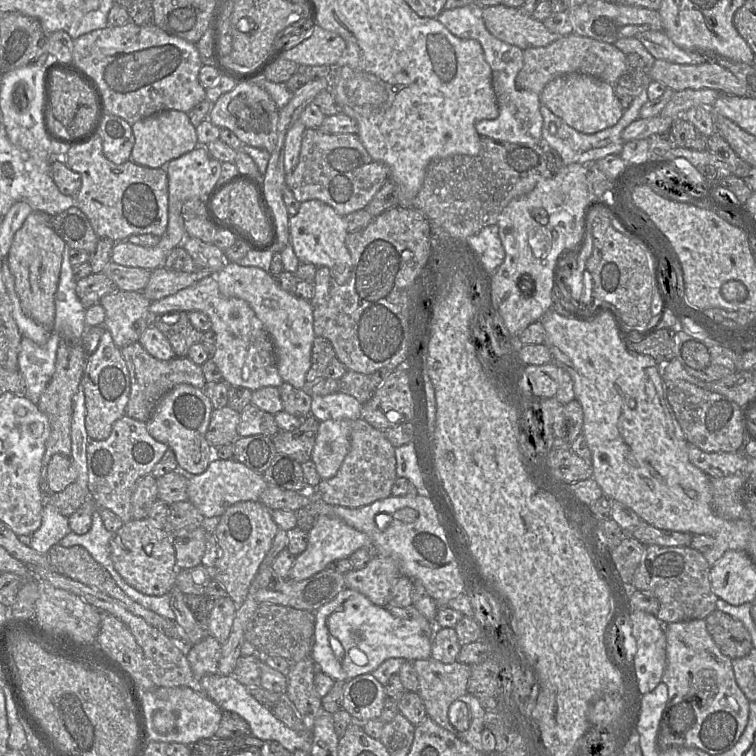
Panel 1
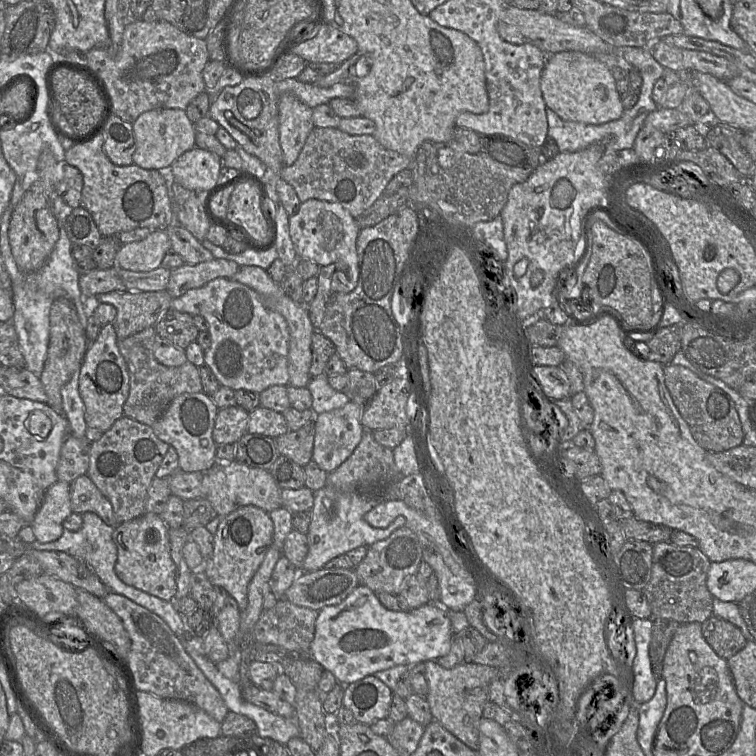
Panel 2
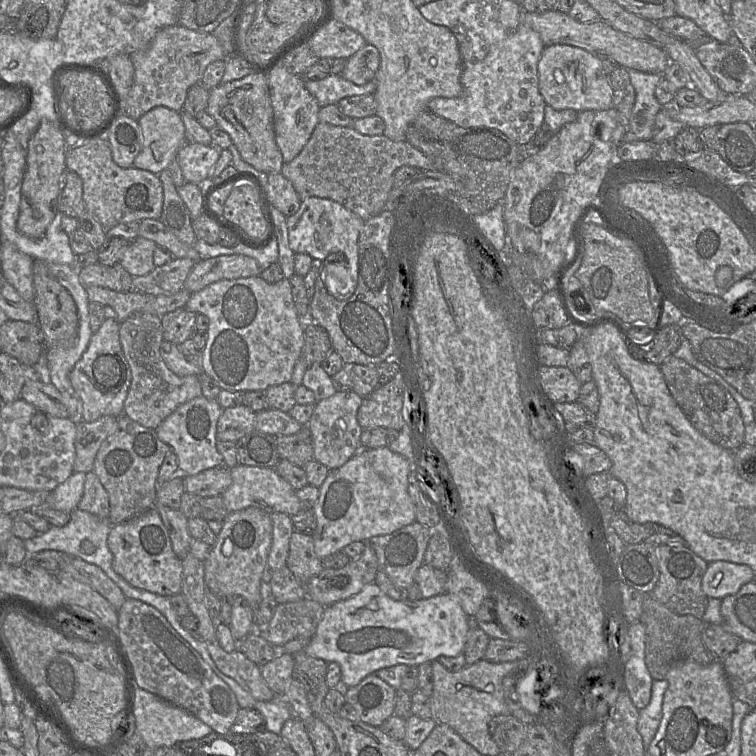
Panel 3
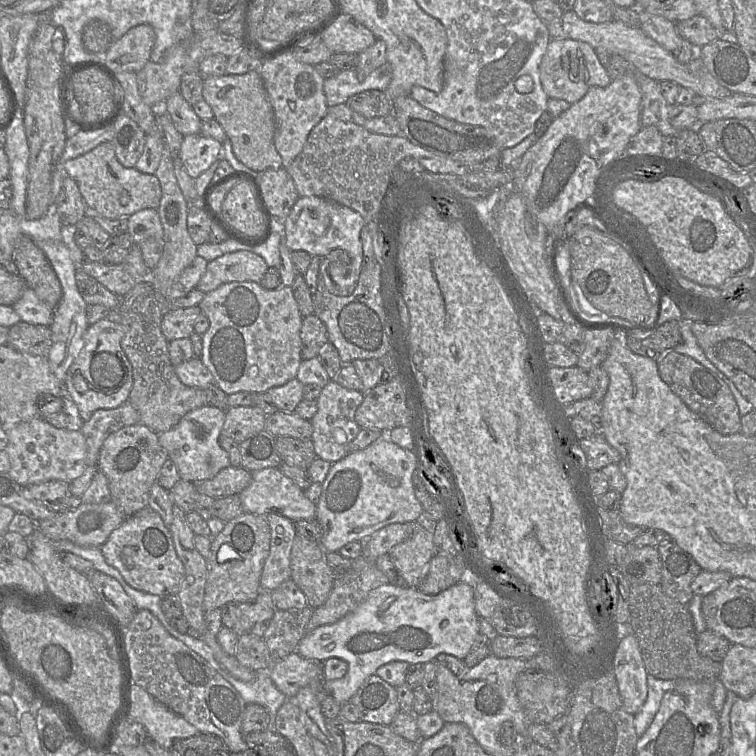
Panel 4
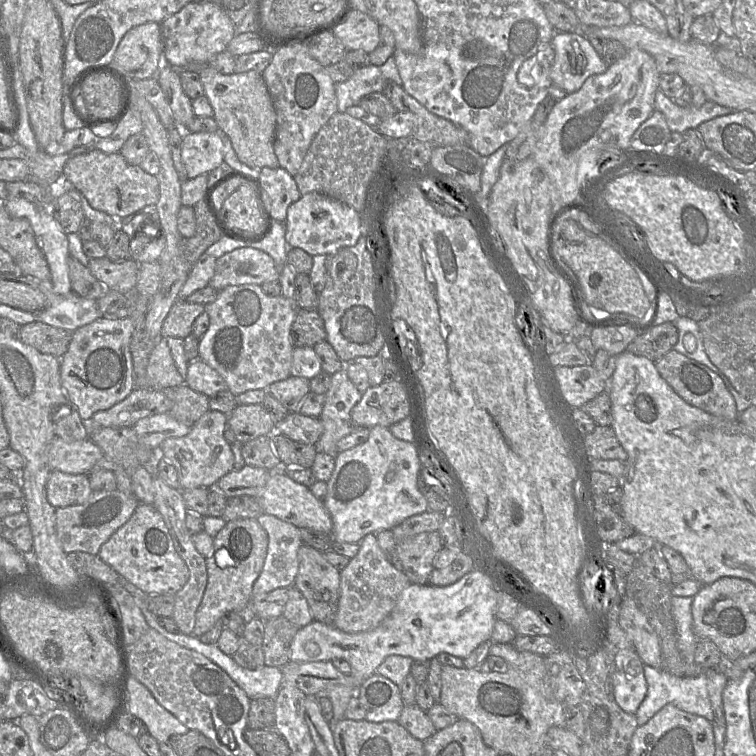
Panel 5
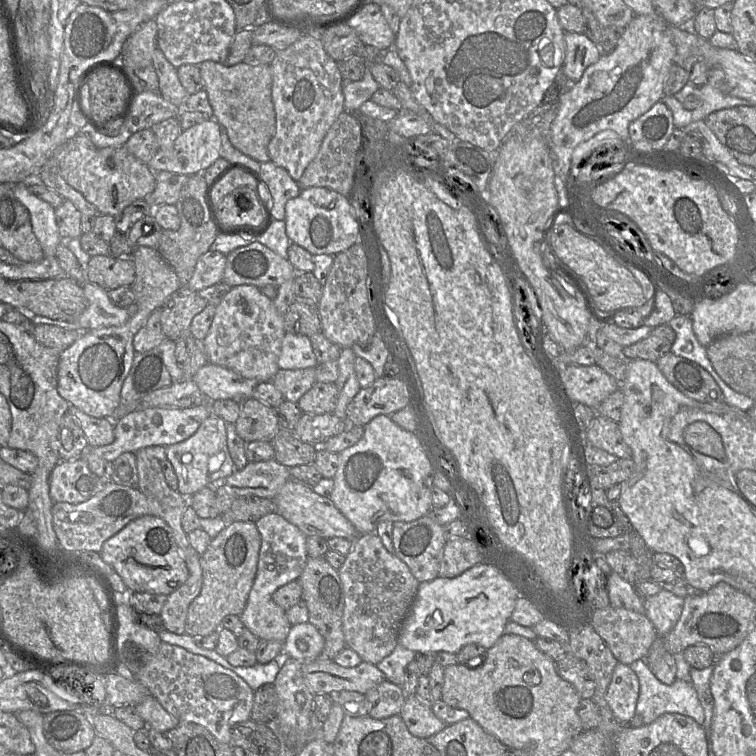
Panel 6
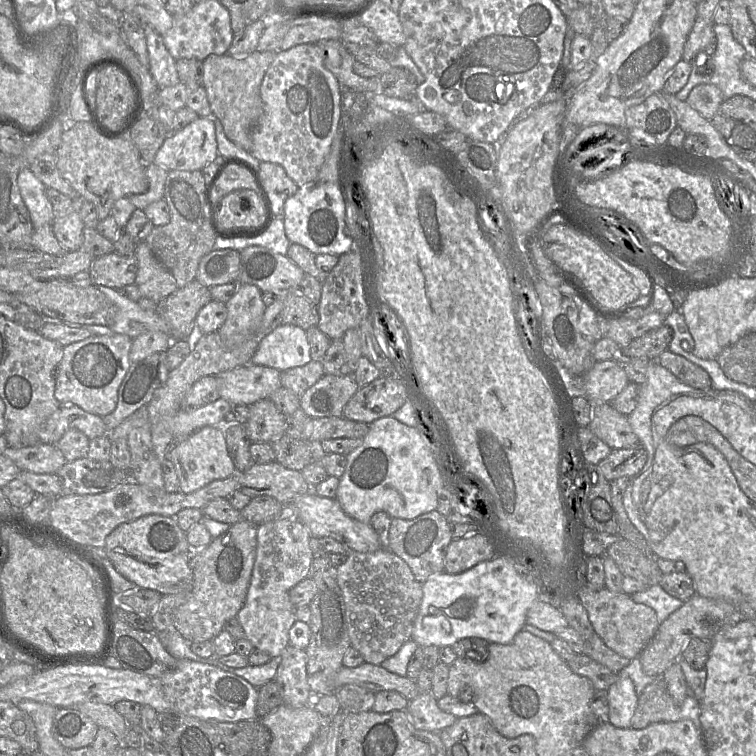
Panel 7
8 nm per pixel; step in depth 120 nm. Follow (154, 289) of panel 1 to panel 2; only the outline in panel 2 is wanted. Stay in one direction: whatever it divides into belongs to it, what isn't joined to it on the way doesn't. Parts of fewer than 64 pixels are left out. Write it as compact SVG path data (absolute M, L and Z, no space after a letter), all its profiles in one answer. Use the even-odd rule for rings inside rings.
M213 258L198 264L183 264L172 269L166 291L173 297L179 297L188 290L199 288L216 278L231 278L239 265L226 259Z

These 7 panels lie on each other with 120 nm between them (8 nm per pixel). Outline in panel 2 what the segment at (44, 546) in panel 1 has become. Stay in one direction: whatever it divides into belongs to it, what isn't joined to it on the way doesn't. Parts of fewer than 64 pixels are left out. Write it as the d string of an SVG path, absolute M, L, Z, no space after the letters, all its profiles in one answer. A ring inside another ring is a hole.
M57 481L44 493L43 500L31 523L36 541L49 543L63 533L63 522L72 513L70 483Z

